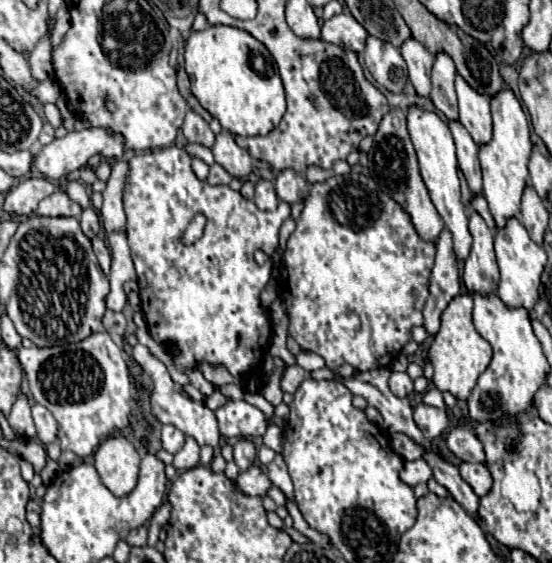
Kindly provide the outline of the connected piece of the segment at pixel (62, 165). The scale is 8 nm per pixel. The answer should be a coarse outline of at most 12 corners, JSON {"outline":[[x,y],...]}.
{"outline":[[98,127],[72,131],[32,157],[32,169],[62,181],[96,153],[120,159],[124,141]]}

